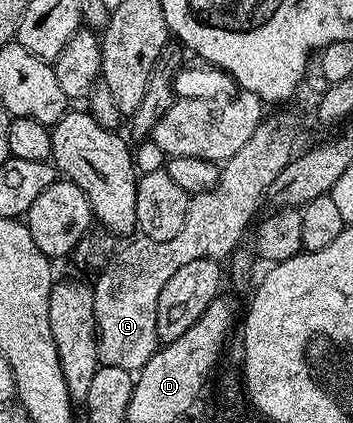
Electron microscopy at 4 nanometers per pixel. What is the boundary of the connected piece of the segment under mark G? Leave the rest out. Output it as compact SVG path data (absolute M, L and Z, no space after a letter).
M274 113L263 116L256 127L252 139L236 151L221 166L217 185L202 193L193 194L188 207L188 219L184 219L184 227L172 239L167 241L150 241L139 236L138 241L130 241L115 252L109 265L97 274L98 282L93 282L94 314L98 324L98 360L101 364L122 367L131 371L142 369L152 359L152 355L160 348L156 331L156 307L160 299L160 291L164 291L164 283L184 267L184 263L192 263L192 259L229 258L234 250L243 244L242 236L246 228L259 216L258 208L266 201L268 187L272 187L272 179L284 171L284 167L295 156L294 140L298 137L298 117L294 113Z

